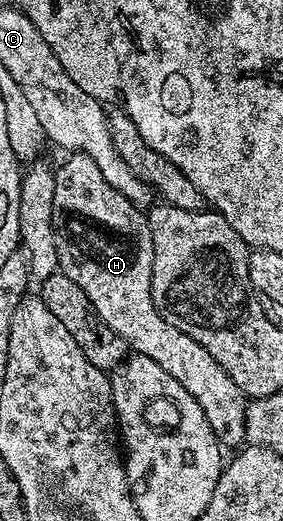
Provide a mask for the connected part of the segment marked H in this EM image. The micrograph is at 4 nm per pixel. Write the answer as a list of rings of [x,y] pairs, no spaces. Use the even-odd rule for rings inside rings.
[[[73,153],[67,159],[55,171],[53,202],[60,274],[75,281],[87,293],[89,304],[102,324],[123,337],[130,352],[155,361],[187,389],[203,409],[222,448],[240,448],[247,439],[246,395],[199,341],[175,329],[155,309],[151,295],[153,242],[148,214],[112,188],[91,157]]]

